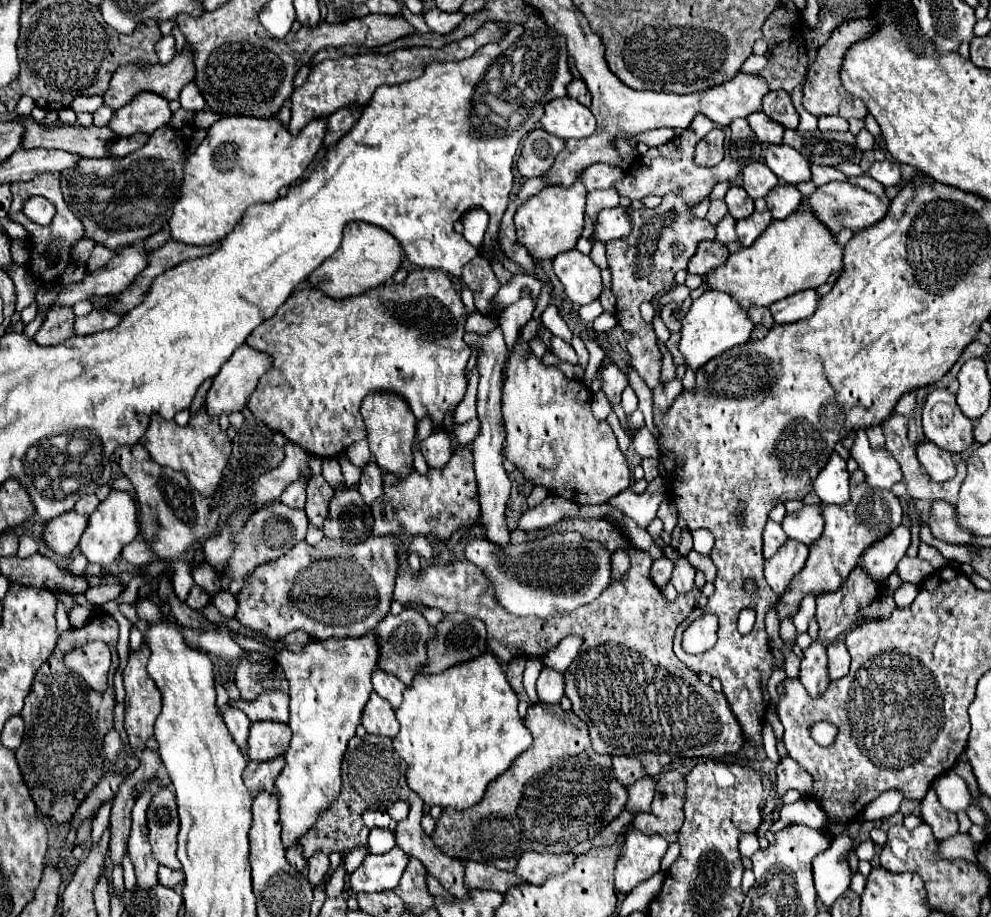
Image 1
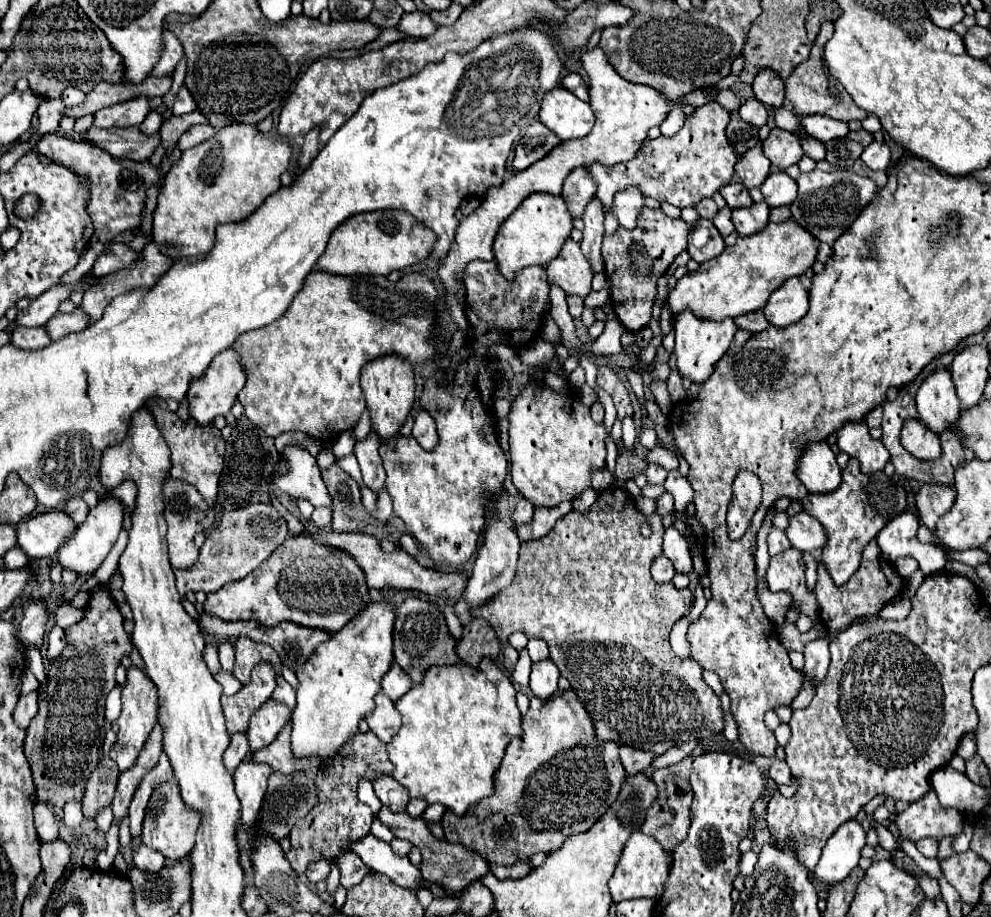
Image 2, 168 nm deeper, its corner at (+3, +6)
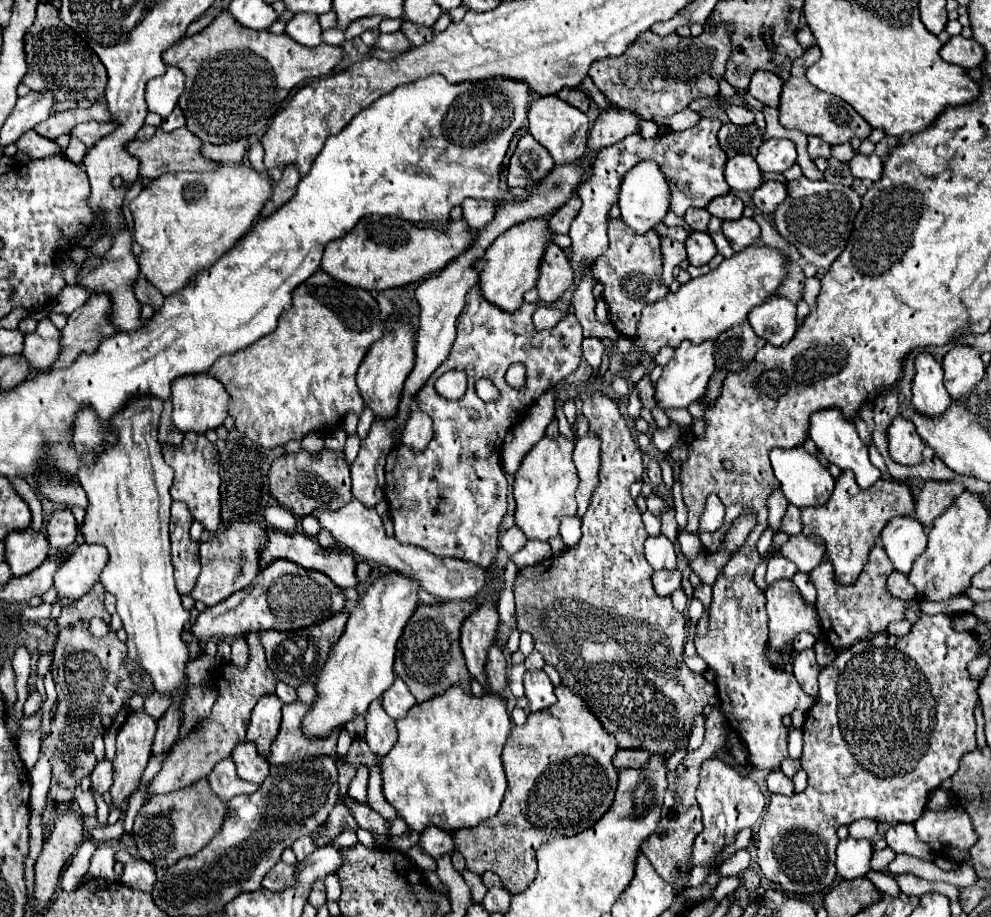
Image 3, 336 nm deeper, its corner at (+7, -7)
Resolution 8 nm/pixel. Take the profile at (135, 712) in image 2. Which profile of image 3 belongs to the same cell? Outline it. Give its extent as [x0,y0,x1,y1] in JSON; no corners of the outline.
[111,710,157,804]

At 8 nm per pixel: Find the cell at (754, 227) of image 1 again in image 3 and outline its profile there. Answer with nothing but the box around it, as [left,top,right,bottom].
[721,218,759,252]

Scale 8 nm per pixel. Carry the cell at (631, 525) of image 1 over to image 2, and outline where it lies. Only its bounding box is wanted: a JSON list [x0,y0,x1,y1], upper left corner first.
[663,527,693,573]

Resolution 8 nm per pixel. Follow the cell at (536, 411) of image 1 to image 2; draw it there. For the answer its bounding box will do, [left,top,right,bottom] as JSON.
[509,379,605,507]

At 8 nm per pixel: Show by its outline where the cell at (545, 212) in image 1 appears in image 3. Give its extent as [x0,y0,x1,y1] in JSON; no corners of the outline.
[477,218,555,312]

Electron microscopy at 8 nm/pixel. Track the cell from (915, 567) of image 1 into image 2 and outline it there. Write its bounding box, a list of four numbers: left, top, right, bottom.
[895,557,919,577]

